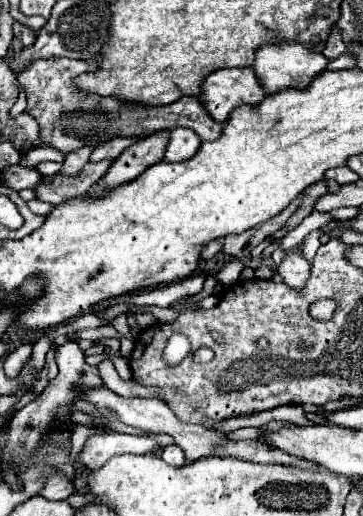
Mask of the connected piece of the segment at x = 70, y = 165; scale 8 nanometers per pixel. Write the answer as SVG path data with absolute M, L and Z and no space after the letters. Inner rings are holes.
M82 146L82 150L74 150L74 152L70 152L70 154L66 154L66 160L62 163L62 170L56 175L45 177L46 182L52 182L56 176L60 176L62 174L76 174L76 172L80 172L82 170L82 166L88 162L88 158L90 158L90 154L92 154L92 146Z

